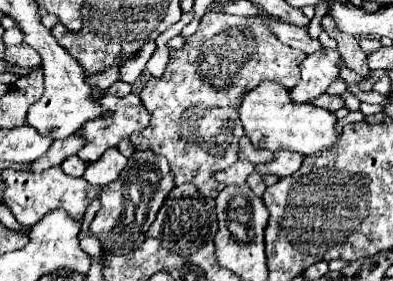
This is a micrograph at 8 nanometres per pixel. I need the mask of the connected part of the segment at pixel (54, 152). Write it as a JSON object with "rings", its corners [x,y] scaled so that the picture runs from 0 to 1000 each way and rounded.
{"rings":[[[186,473],[170,495],[135,502],[135,516],[120,530],[120,544],[79,580],[79,609],[115,609],[115,601],[125,601],[135,587],[155,587],[155,573],[165,573],[170,559],[196,552],[196,537],[211,516],[216,516],[216,495],[206,480],[196,480],[196,473]]]}

